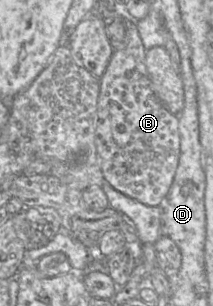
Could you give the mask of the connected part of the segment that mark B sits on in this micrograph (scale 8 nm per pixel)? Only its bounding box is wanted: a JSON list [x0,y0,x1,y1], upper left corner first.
[95,21,180,206]

